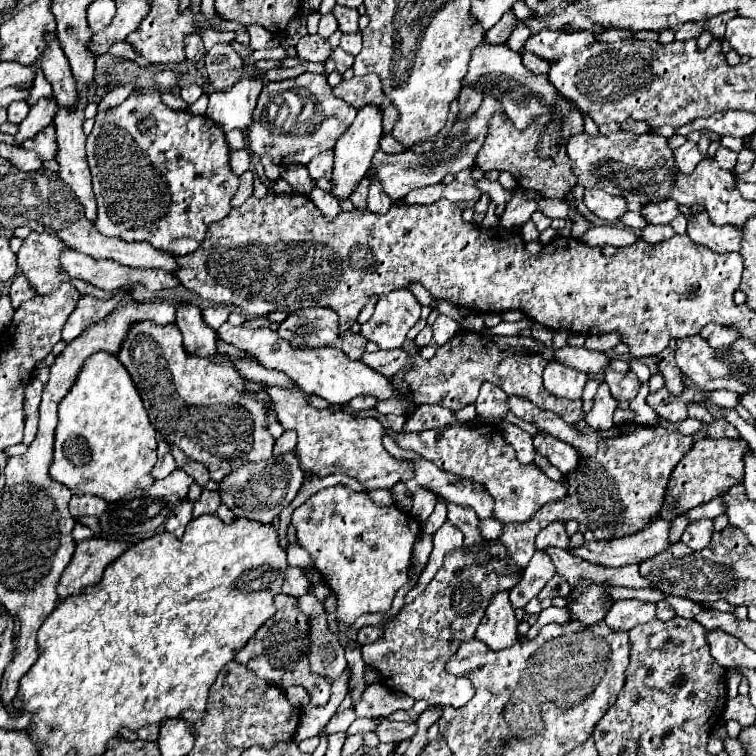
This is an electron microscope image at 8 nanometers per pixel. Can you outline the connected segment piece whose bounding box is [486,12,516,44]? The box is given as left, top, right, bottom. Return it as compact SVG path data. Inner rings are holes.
M506 12L502 16L502 20L490 32L486 32L488 44L502 44L502 42L506 42L510 38L510 32L514 30L514 26L516 26L514 14L512 12Z

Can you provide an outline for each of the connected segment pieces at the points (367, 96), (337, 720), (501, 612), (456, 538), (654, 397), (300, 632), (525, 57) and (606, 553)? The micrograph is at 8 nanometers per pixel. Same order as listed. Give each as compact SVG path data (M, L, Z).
M376 74L365 76L354 76L349 80L342 80L333 88L333 94L337 98L342 98L344 102L352 104L354 108L366 106L366 104L378 104L384 112L384 132L390 132L394 122L396 122L396 110L392 108L390 100L384 96L380 78Z
M352 708L334 714L334 716L330 718L330 722L324 726L324 734L326 734L326 736L332 736L332 734L336 734L336 732L344 732L344 730L347 730L348 726L352 724L354 718L357 717Z
M500 592L488 604L488 610L476 630L476 638L492 650L502 650L518 640L516 626L518 622L514 616L514 608L508 600L508 592Z
M446 520L446 522L440 526L440 530L434 534L434 550L432 550L432 554L430 554L428 566L424 568L418 586L412 588L406 596L410 596L410 598L414 600L418 594L422 594L424 588L426 588L426 584L432 580L432 574L436 574L438 568L442 566L444 556L446 556L448 552L460 548L460 546L462 546L462 534L460 534L460 530L458 530L456 526L452 526L452 522Z
M686 386L686 390L684 390L680 396L672 396L666 388L660 388L658 392L648 394L646 402L648 402L648 406L650 406L660 418L664 418L664 420L668 420L668 422L678 422L678 420L688 418L688 416L686 416L686 406L688 406L690 402L702 402L702 392Z
M276 594L276 614L272 618L268 618L268 622L264 622L264 626L260 626L260 630L256 630L256 634L246 642L244 648L240 648L236 652L236 662L240 662L242 666L248 666L248 670L252 670L258 678L264 678L266 682L270 682L272 686L304 686L310 694L310 704L314 706L324 706L324 702L328 702L330 698L330 684L326 678L314 676L308 670L308 646L304 646L304 638L308 634L308 626L306 626L306 616L302 612L296 610L292 596L286 594Z
M524 52L524 54L522 54L522 62L524 62L524 66L526 66L530 72L548 76L548 70L550 70L548 62L544 62L542 58L538 58L536 54L532 54L532 52Z
M658 518L634 536L584 542L584 546L572 550L572 554L602 566L638 564L668 548L668 528L670 528L670 522Z

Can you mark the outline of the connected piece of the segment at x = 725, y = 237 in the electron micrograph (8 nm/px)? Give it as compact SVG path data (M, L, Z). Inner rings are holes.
M696 214L688 224L688 234L696 244L704 244L714 252L738 252L742 234L738 226L714 226L706 214Z

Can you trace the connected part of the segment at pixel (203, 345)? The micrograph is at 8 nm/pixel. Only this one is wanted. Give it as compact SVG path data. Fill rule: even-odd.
M180 302L180 310L176 310L176 326L184 336L184 348L192 354L216 354L216 332L208 328L202 320L200 308L190 302Z

